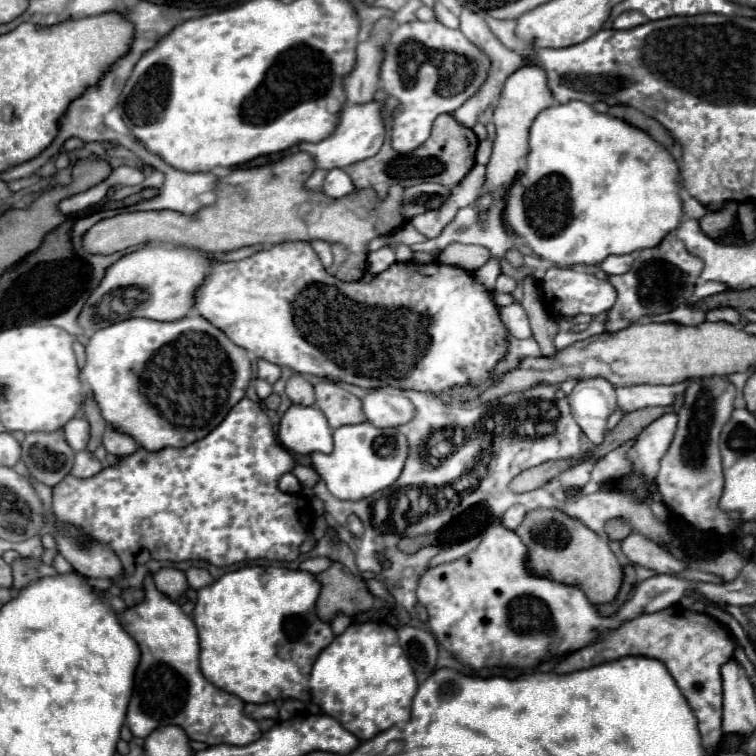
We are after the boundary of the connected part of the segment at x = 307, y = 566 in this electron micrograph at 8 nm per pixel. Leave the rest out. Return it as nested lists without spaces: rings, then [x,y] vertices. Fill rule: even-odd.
[[[313,557],[313,559],[307,559],[307,561],[303,561],[303,563],[299,565],[299,569],[319,575],[319,573],[327,571],[327,569],[331,567],[331,563],[333,563],[333,561],[331,561],[329,557]]]

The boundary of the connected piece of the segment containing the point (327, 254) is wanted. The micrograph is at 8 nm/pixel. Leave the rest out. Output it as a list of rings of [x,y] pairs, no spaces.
[[[311,241],[311,247],[315,249],[315,253],[321,257],[323,265],[329,267],[333,263],[333,255],[331,255],[331,245],[327,241]]]

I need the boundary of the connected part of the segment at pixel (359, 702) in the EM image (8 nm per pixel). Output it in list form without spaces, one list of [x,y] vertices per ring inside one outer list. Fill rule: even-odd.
[[[367,621],[351,623],[345,633],[321,651],[309,685],[313,703],[335,717],[355,737],[369,741],[391,727],[405,729],[419,683],[397,641],[397,631],[383,621]]]

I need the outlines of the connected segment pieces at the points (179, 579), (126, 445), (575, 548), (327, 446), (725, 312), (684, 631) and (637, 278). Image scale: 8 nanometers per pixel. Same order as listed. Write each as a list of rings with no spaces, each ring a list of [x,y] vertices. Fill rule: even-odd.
[[[171,567],[159,569],[159,571],[155,573],[153,581],[155,581],[155,587],[157,587],[161,593],[165,593],[169,599],[173,599],[173,601],[181,599],[181,595],[189,589],[189,583],[187,583],[185,573],[179,571],[179,569],[171,569]]]
[[[111,425],[103,433],[103,445],[105,445],[107,453],[113,453],[117,457],[125,457],[125,455],[135,453],[139,449],[139,445],[133,437],[129,437],[127,433],[123,433]]]
[[[533,509],[525,515],[515,533],[527,545],[525,563],[533,575],[565,585],[575,585],[593,605],[609,603],[617,597],[623,581],[623,567],[619,565],[609,545],[579,519],[573,519],[559,509]]]
[[[291,405],[279,421],[277,437],[291,453],[311,455],[315,451],[333,451],[333,429],[317,405]]]
[[[717,307],[707,311],[707,321],[727,321],[737,325],[739,323],[739,311],[733,307]]]
[[[679,605],[667,607],[657,613],[643,613],[631,621],[625,621],[617,629],[603,631],[595,643],[573,651],[563,659],[555,671],[571,673],[577,669],[587,669],[607,661],[615,661],[627,655],[653,657],[665,663],[673,679],[677,681],[681,693],[689,701],[693,713],[699,719],[699,731],[703,737],[703,747],[709,755],[715,753],[723,731],[721,731],[721,665],[733,657],[737,641],[729,637],[729,631],[719,625],[713,617],[705,613],[695,613],[681,609]]]
[[[669,233],[657,247],[643,249],[633,261],[633,267],[623,275],[609,275],[607,279],[617,289],[617,303],[611,307],[605,321],[605,331],[621,331],[645,317],[669,313],[675,309],[675,291],[677,281],[697,281],[703,271],[703,261],[697,255],[691,255],[681,239]]]

